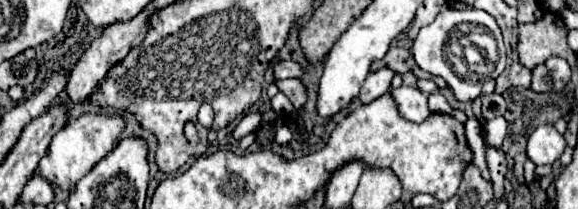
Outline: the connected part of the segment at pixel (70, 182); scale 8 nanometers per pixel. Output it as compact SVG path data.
M83 113L81 117L73 119L71 123L67 123L63 129L59 129L45 155L41 157L35 175L47 179L49 183L57 185L59 189L71 193L77 185L77 181L81 177L85 177L107 153L113 151L113 147L117 145L119 135L125 131L127 127L127 119L117 113L117 115L105 115L105 113Z

